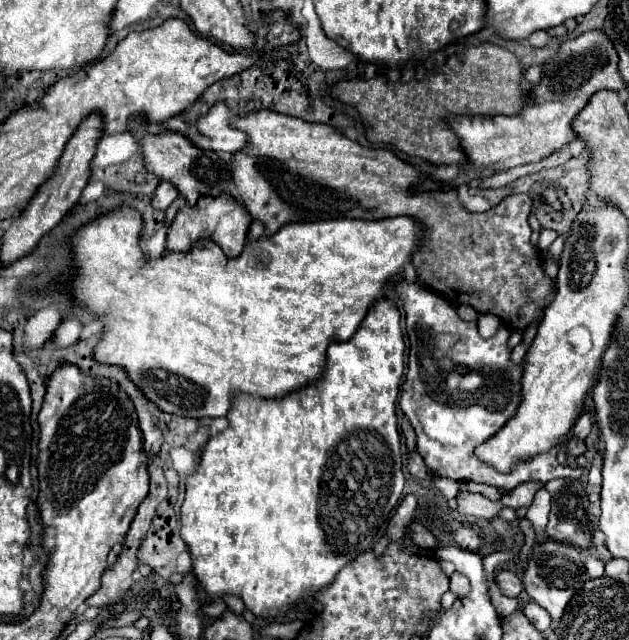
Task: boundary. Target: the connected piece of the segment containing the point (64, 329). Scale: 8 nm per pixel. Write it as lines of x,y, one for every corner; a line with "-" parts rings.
66,318
58,328
56,328
56,334
54,334
54,342
58,346
70,346
78,340
80,336
80,330
82,330
82,322
78,318

